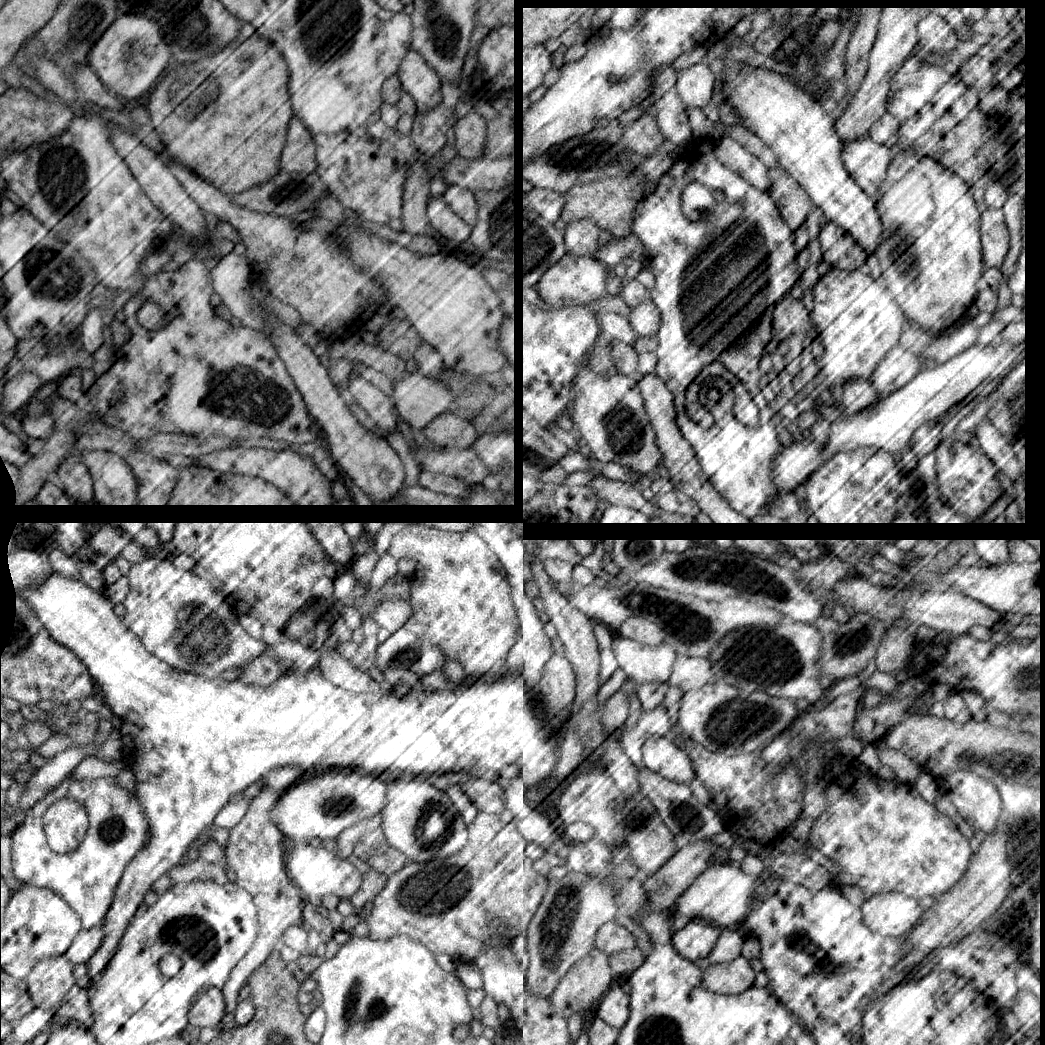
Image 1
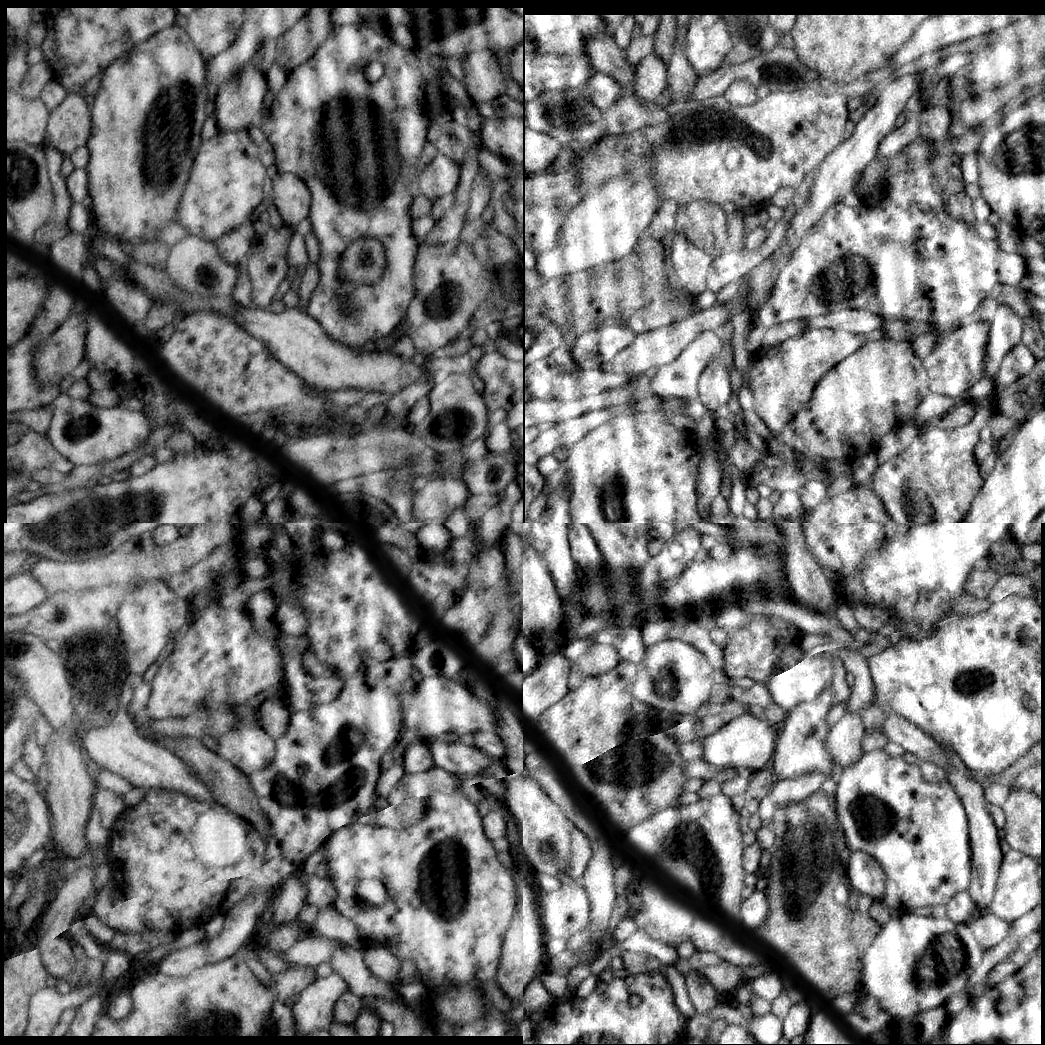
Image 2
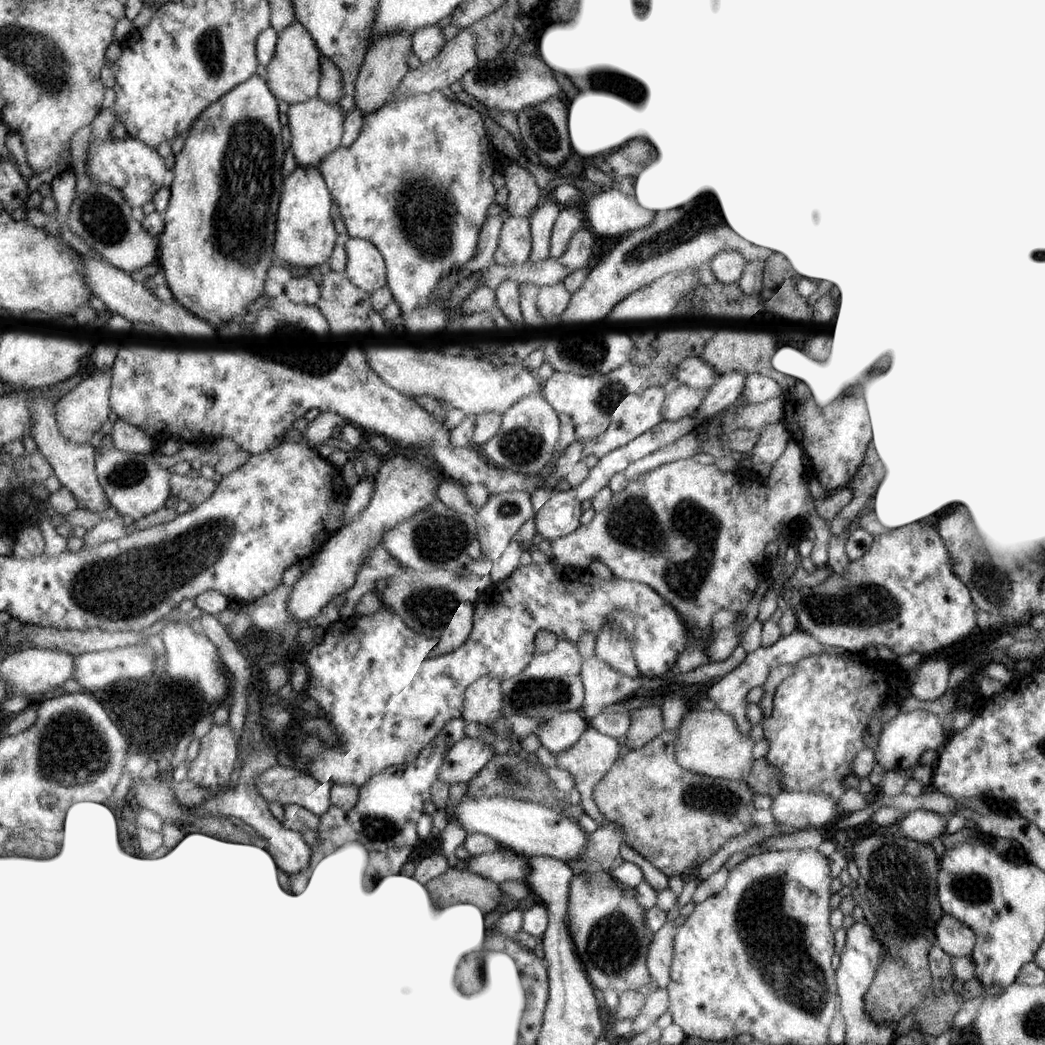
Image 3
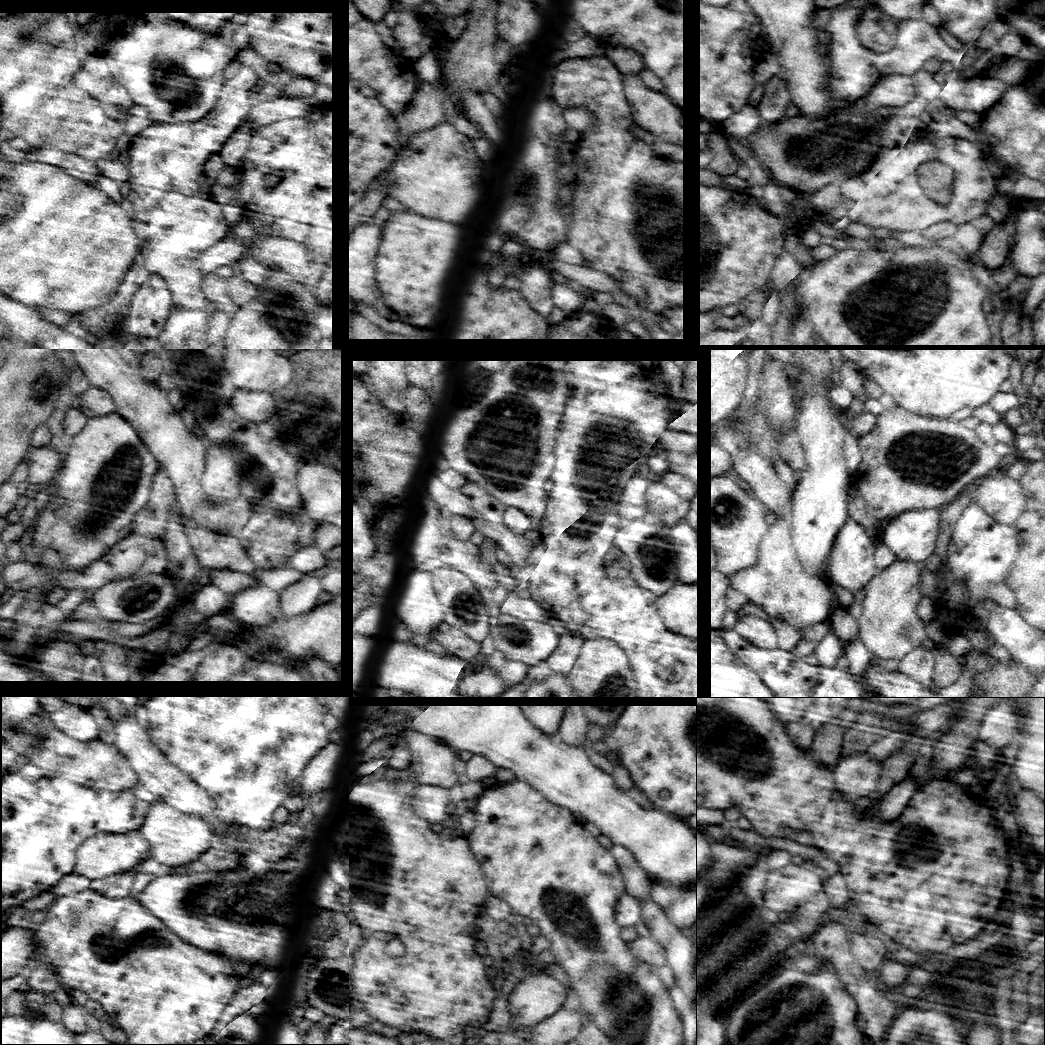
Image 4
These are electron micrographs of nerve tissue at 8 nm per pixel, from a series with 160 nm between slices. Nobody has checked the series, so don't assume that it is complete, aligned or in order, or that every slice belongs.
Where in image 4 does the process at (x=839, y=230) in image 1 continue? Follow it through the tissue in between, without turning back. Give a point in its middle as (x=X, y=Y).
(x=176, y=839)

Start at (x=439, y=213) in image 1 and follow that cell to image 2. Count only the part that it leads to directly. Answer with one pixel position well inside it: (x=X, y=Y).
(x=650, y=81)

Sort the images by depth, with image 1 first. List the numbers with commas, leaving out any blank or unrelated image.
1, 2, 3, 4

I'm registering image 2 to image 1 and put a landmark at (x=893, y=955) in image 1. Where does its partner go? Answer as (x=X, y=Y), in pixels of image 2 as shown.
(x=235, y=782)

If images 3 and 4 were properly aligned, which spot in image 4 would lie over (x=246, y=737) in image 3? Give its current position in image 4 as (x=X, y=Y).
(x=763, y=861)

